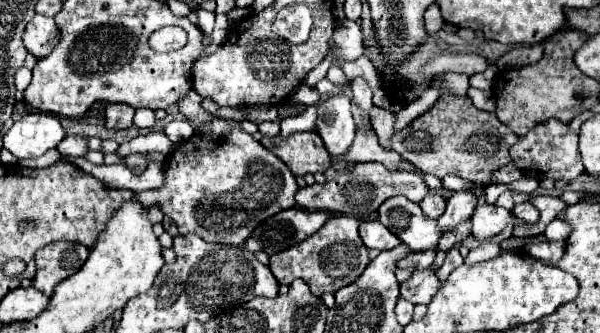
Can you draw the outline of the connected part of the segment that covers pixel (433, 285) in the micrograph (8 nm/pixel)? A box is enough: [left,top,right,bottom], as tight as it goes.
[401,270,439,304]

